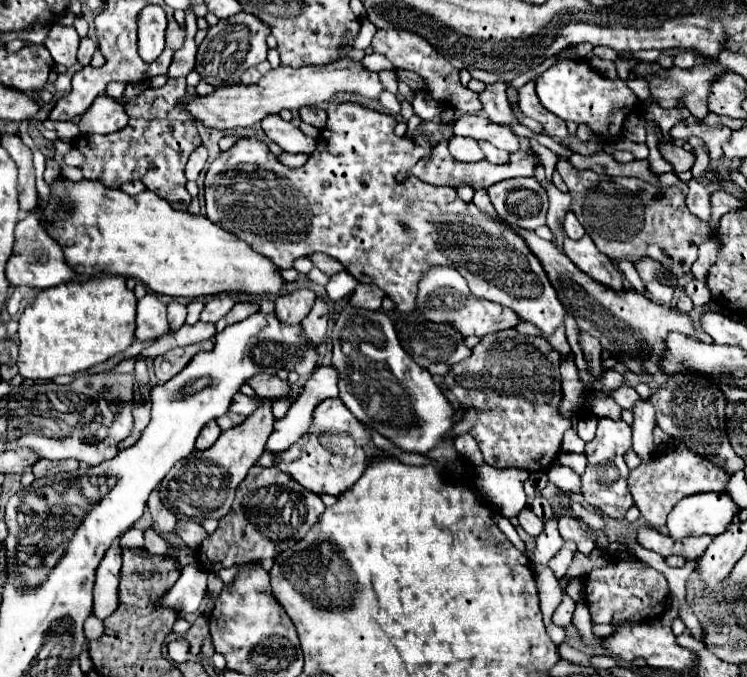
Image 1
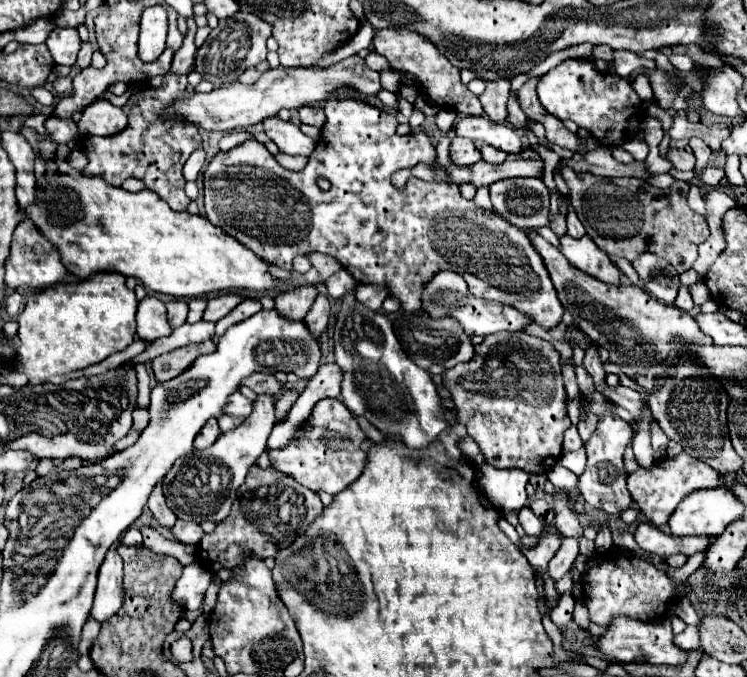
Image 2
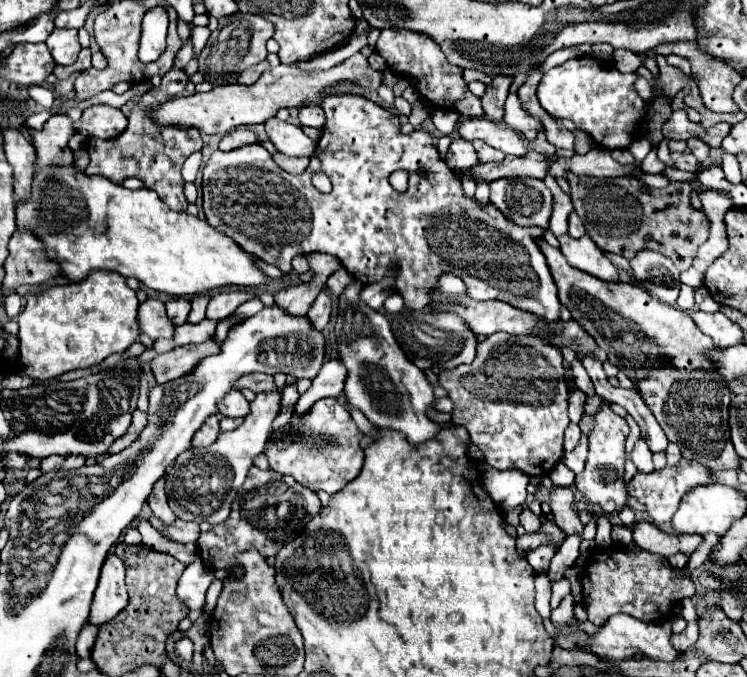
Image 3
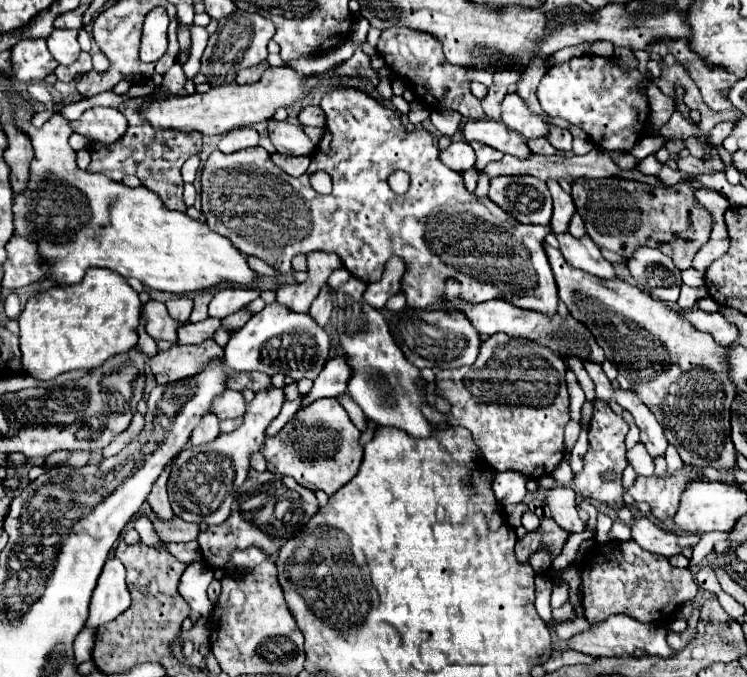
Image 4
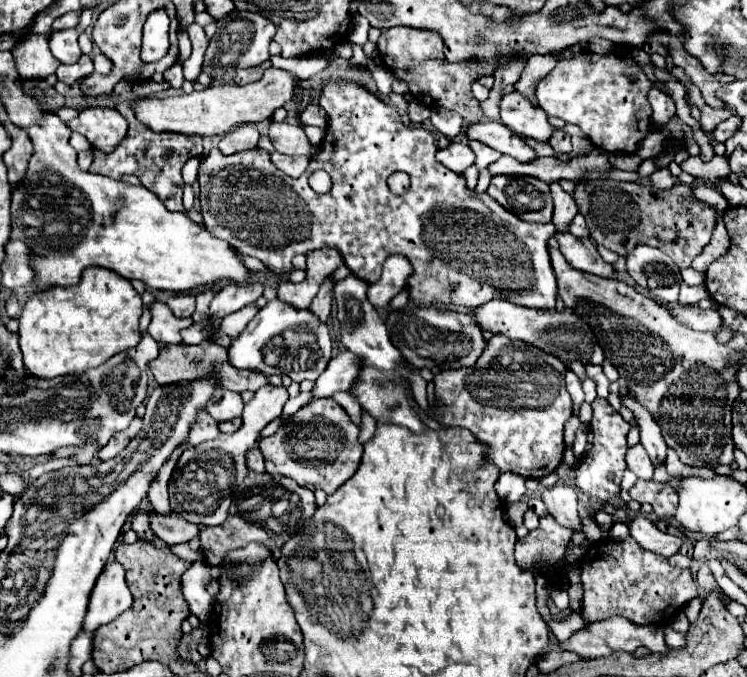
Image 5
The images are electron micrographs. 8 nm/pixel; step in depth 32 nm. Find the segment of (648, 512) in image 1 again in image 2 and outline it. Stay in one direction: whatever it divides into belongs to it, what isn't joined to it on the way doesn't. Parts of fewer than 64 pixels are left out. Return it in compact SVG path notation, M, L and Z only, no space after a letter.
M684 450L674 458L666 458L662 464L654 464L652 468L638 468L628 476L628 490L632 498L638 502L642 516L654 526L664 526L668 522L668 516L684 496L696 490L708 490L720 486L724 486L724 476L712 466L704 464L702 460L692 458Z

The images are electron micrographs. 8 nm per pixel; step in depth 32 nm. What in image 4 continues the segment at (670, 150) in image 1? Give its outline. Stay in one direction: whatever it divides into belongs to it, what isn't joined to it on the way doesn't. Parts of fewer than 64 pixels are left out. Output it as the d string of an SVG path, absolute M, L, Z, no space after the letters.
M674 154L674 160L676 160L678 168L680 168L682 172L690 174L690 176L698 176L698 174L702 174L702 172L724 170L724 164L722 164L720 158L712 158L710 162L702 162L702 160L694 158L694 156L684 156L684 158L680 158L678 154Z

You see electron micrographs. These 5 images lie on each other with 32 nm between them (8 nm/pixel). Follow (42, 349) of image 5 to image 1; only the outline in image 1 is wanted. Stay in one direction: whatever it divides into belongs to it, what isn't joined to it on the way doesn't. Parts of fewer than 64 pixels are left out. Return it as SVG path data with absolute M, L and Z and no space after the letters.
M100 276L84 282L68 282L58 284L56 288L46 288L38 292L24 312L20 314L20 354L18 368L26 380L50 380L60 374L74 374L78 370L86 370L94 364L106 362L108 358L122 354L134 342L136 330L136 296L126 288L122 276Z

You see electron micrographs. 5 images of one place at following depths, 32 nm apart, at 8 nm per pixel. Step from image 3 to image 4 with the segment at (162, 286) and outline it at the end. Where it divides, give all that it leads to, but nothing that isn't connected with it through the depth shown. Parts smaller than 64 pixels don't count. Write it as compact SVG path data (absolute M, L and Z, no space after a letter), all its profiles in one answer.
M14 98L18 110L14 118L18 126L30 136L34 146L34 160L30 172L28 192L16 196L14 200L14 232L20 236L30 236L38 242L42 260L52 266L48 272L50 278L62 284L78 284L86 270L90 268L108 268L118 272L124 278L138 278L144 286L170 294L190 294L214 288L224 282L252 286L256 282L256 270L248 266L248 258L238 252L238 248L224 236L210 232L208 224L190 218L184 212L168 210L162 200L148 188L128 188L120 182L112 182L104 174L88 174L76 166L76 152L70 148L68 138L72 134L70 122L62 114L54 114L42 128L34 128L30 124L32 112L30 104L22 98Z

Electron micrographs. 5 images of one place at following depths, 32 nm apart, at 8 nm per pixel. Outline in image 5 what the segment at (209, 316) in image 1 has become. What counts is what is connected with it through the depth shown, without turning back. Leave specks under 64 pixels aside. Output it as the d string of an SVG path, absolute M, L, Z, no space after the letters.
M228 284L224 286L212 300L210 304L210 316L212 318L224 318L232 312L238 312L240 308L256 302L262 296L262 286L260 284Z

